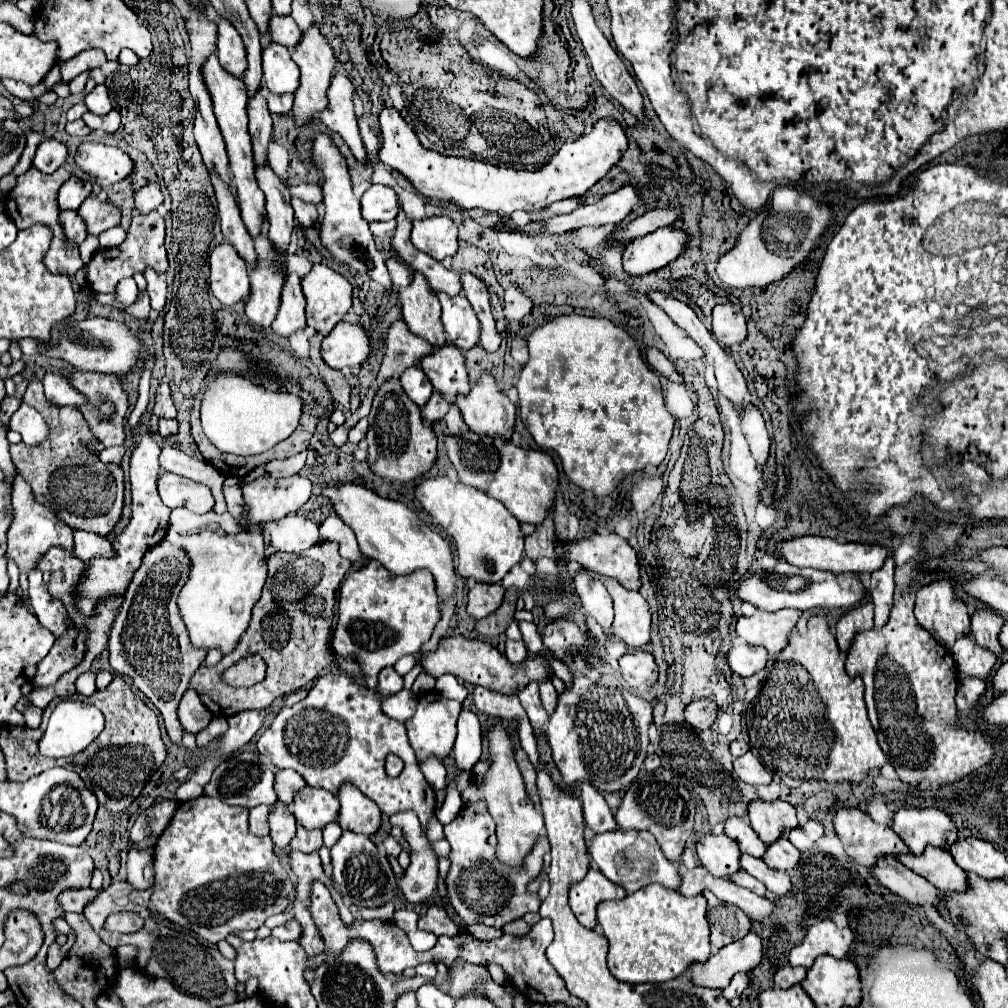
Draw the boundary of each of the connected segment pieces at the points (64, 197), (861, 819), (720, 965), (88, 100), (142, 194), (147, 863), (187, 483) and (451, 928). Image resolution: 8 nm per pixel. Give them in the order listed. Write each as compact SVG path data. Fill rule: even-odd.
M71 176L65 186L59 190L59 208L61 210L77 210L81 202L91 194L91 182Z
M839 808L833 816L835 832L845 852L857 864L871 868L877 856L909 852L903 840L885 824L875 824L865 812L857 808Z
M749 932L745 938L711 954L707 962L689 966L693 984L703 988L727 988L737 972L749 972L761 962L761 938Z
M99 84L93 92L89 92L85 96L85 104L89 108L89 112L97 114L97 116L103 116L111 110L111 102L109 102L109 94L107 94L107 88L103 84Z
M147 184L135 192L135 208L141 214L149 214L163 202L163 194L157 184Z
M129 844L127 880L137 890L145 890L153 886L153 850L141 850Z
M161 472L157 478L159 496L169 508L187 508L195 514L205 514L213 510L213 496L205 484L193 482L173 472Z
M429 906L427 914L418 920L417 928L433 932L435 936L453 936L459 932L441 906Z

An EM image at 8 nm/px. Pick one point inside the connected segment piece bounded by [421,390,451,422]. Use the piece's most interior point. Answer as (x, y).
(436, 408)

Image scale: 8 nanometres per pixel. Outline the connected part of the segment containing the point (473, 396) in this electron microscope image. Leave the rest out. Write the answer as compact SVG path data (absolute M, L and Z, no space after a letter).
M483 370L467 396L457 396L455 404L461 410L465 424L475 434L501 436L509 440L515 428L515 406L497 388L497 380L489 370Z

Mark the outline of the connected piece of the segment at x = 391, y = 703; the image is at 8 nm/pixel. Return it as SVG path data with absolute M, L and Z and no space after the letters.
M402 689L392 697L383 700L383 712L401 724L413 718L413 708L417 708L417 700L411 690Z

